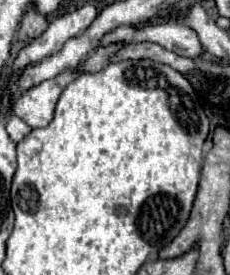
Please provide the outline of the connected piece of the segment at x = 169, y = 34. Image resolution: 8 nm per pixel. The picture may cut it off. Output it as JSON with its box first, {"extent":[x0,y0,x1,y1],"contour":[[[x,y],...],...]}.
{"extent":[101,21,203,57],"contour":[[[169,21],[163,25],[147,25],[139,31],[135,27],[119,27],[115,29],[115,33],[109,33],[107,37],[103,37],[101,45],[107,45],[111,41],[125,41],[125,43],[151,41],[185,57],[203,55],[203,47],[199,43],[197,33],[191,27],[181,25],[177,21]]]}

